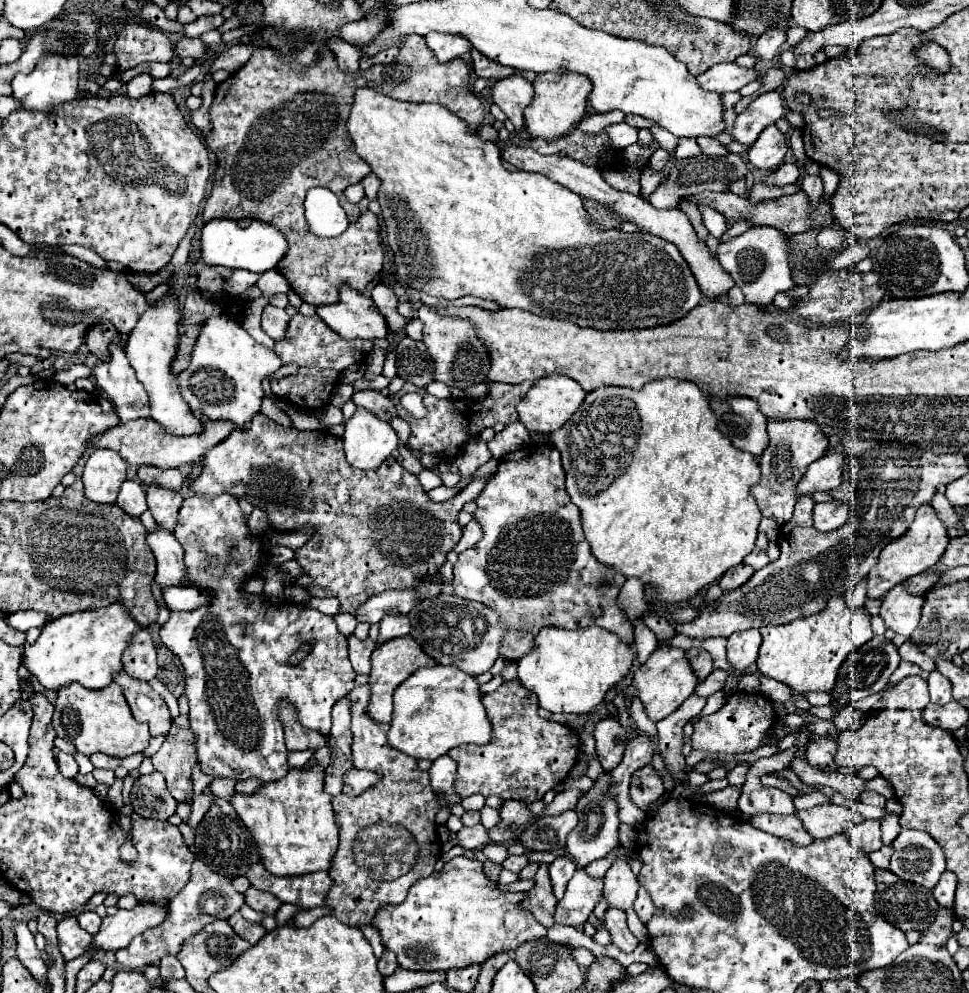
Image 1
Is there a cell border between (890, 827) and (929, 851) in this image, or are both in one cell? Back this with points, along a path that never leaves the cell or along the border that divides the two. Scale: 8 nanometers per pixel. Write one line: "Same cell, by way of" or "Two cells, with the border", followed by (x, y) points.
Two cells, with the border (892, 845), (892, 842), (899, 836), (899, 833), (902, 830)

